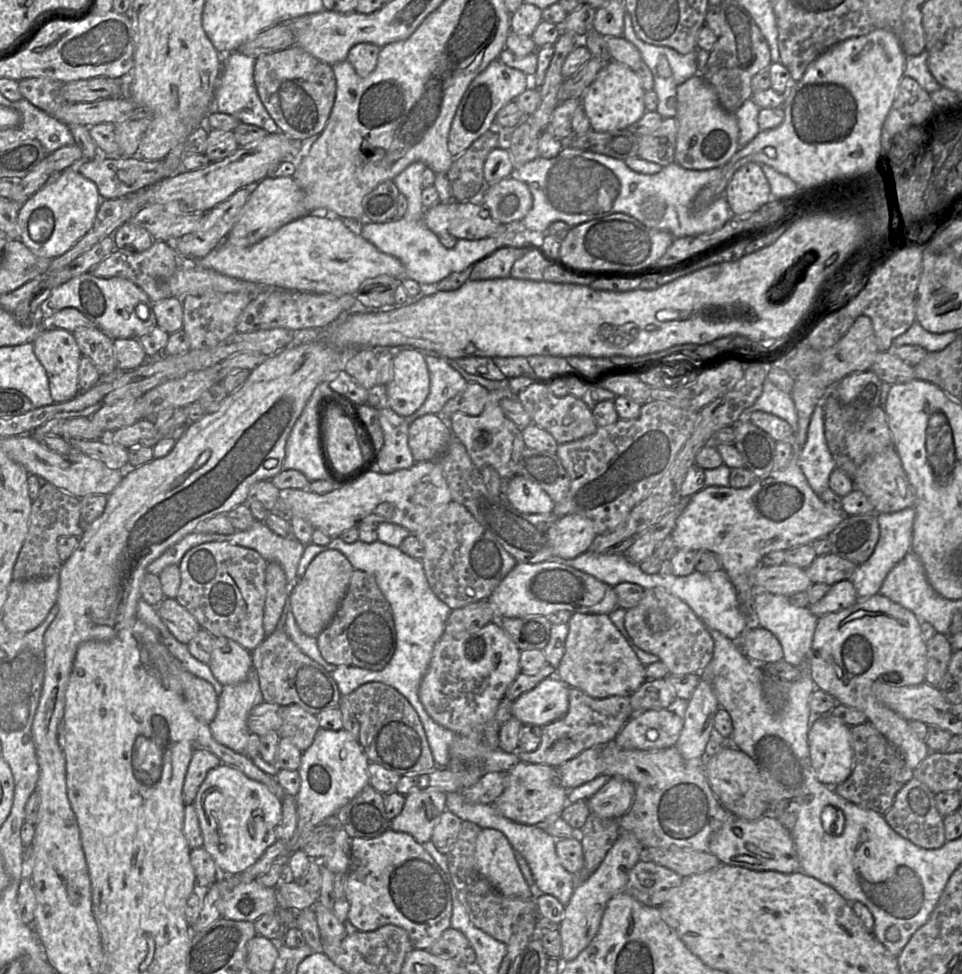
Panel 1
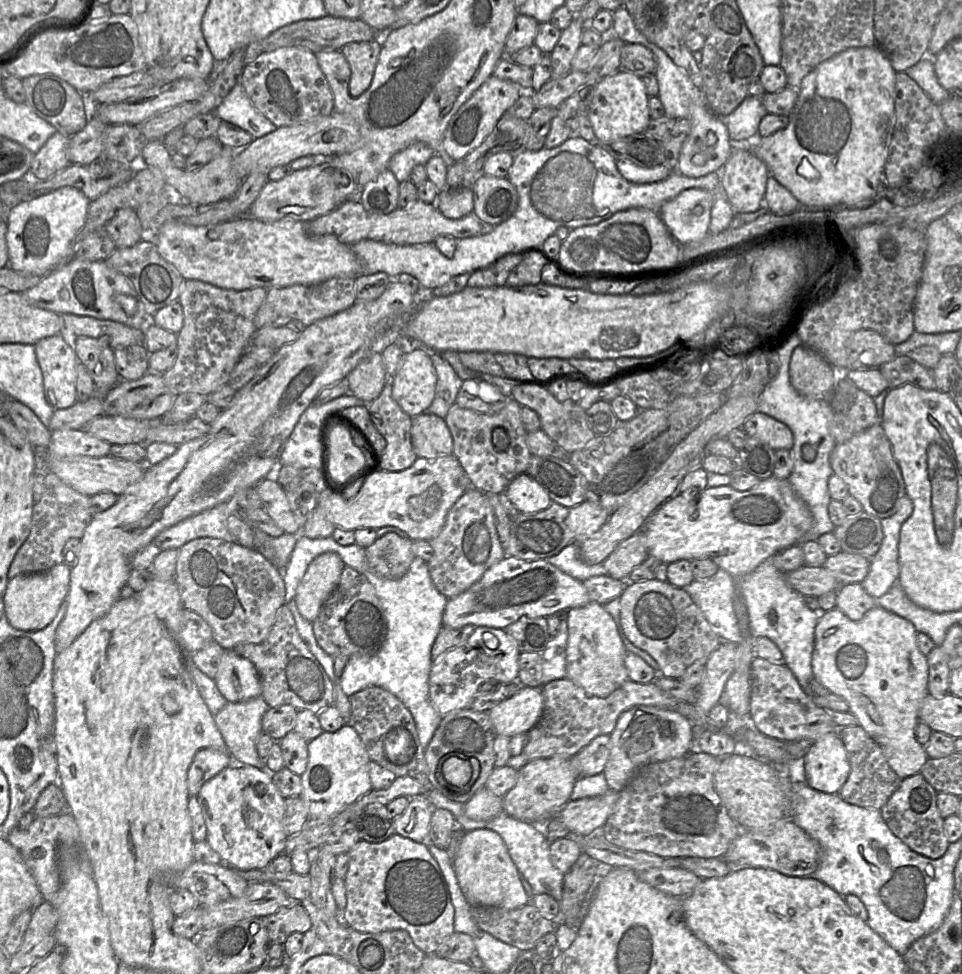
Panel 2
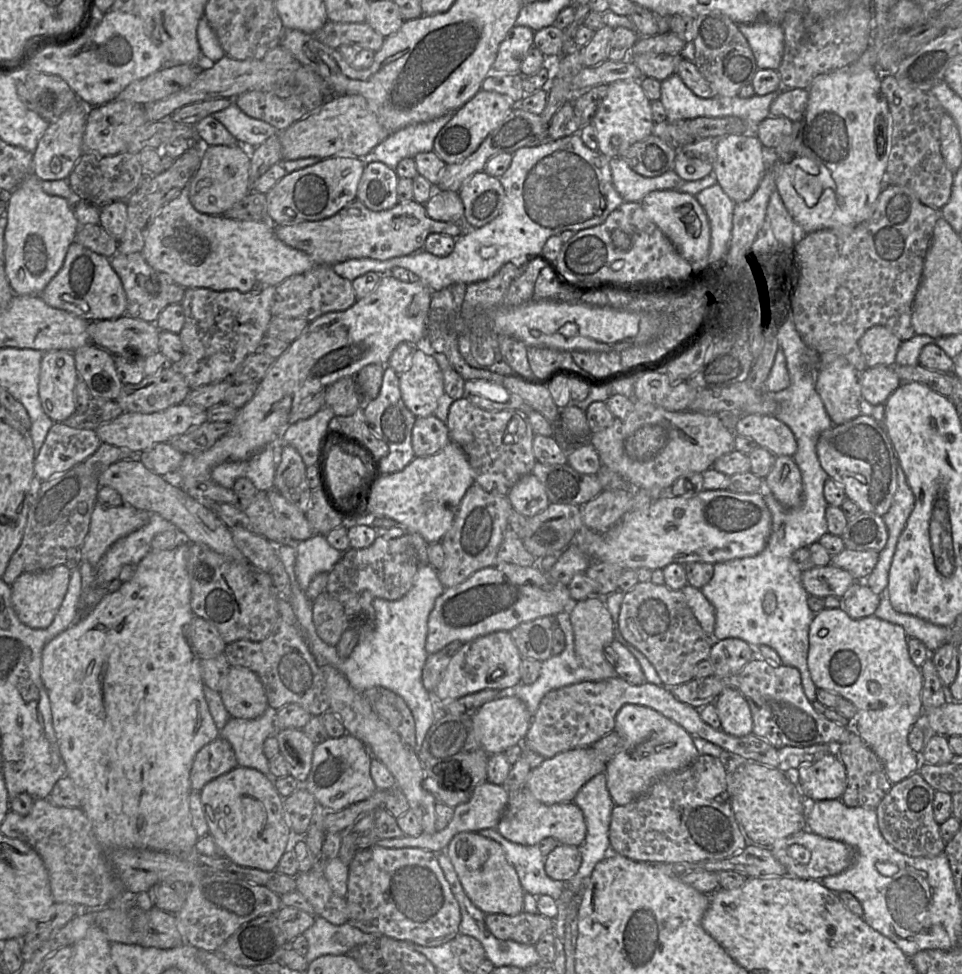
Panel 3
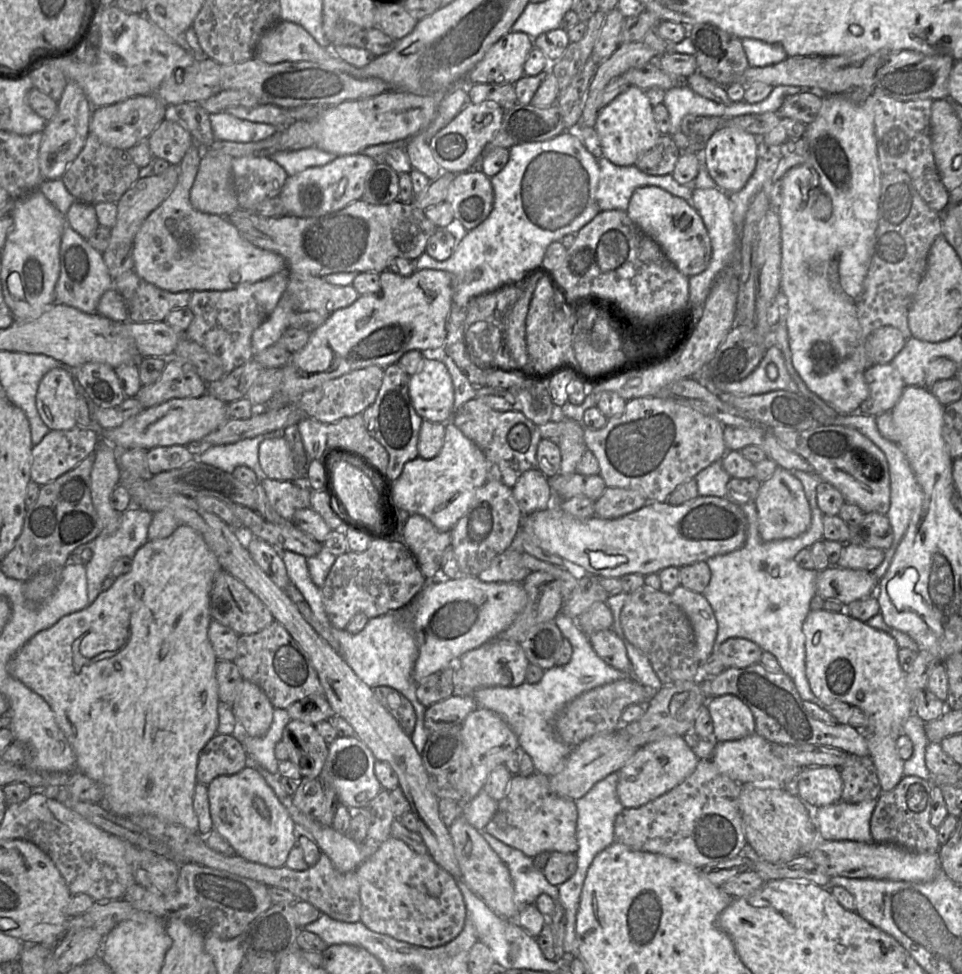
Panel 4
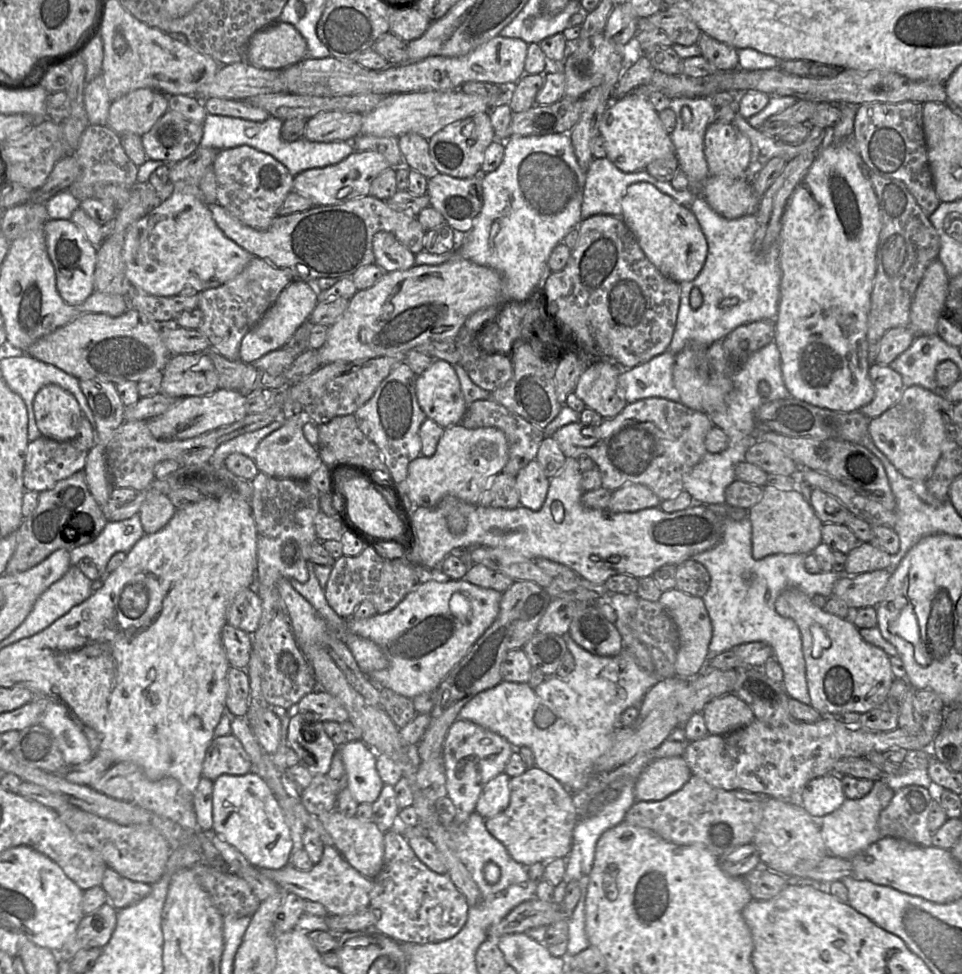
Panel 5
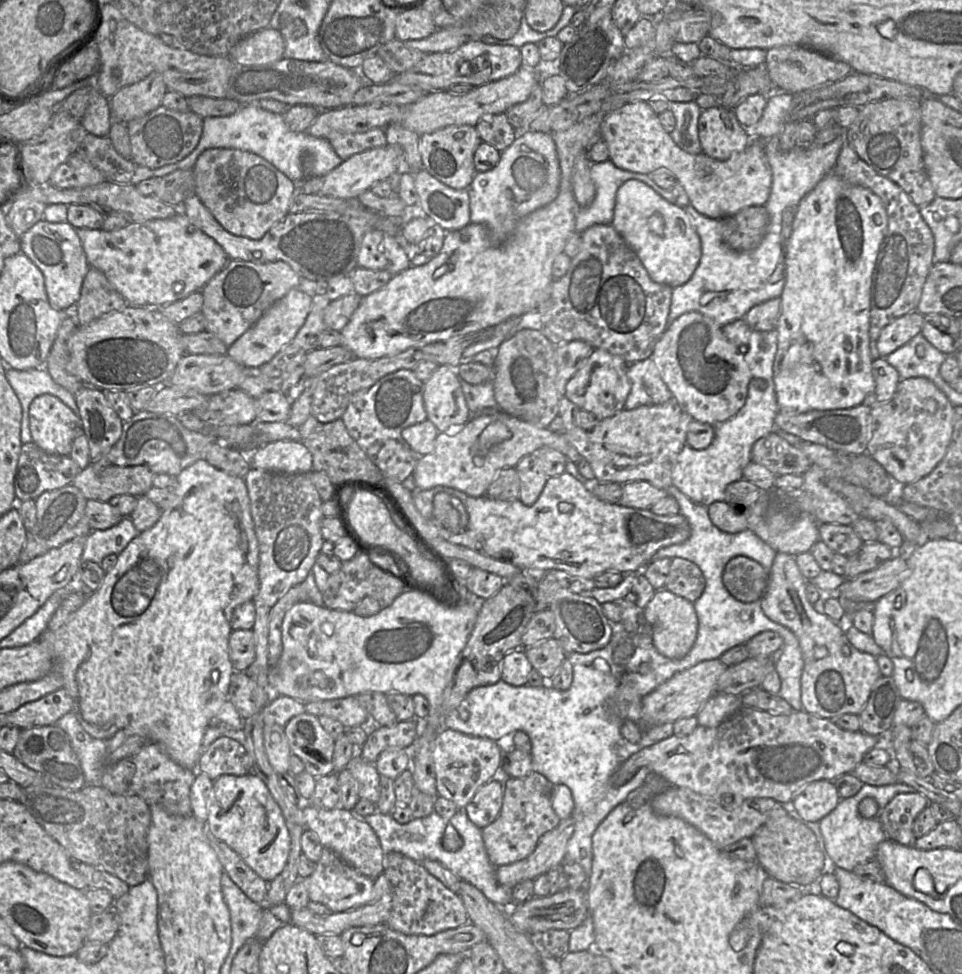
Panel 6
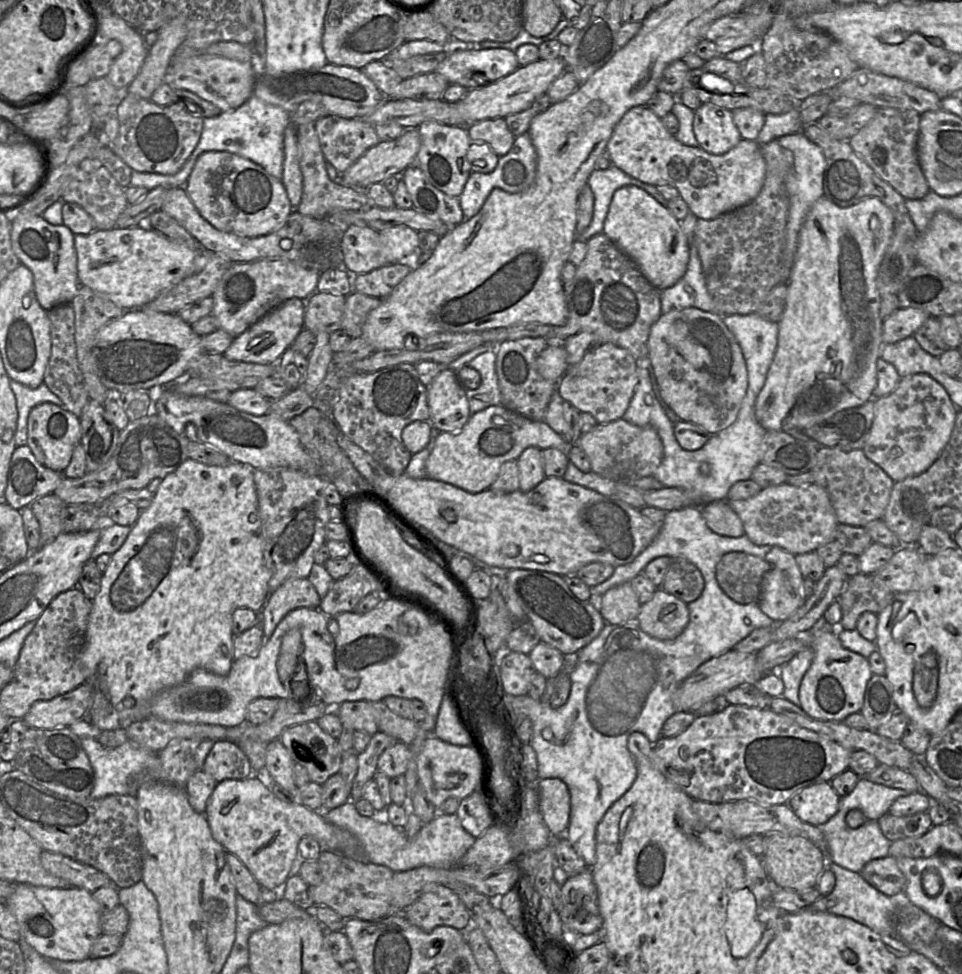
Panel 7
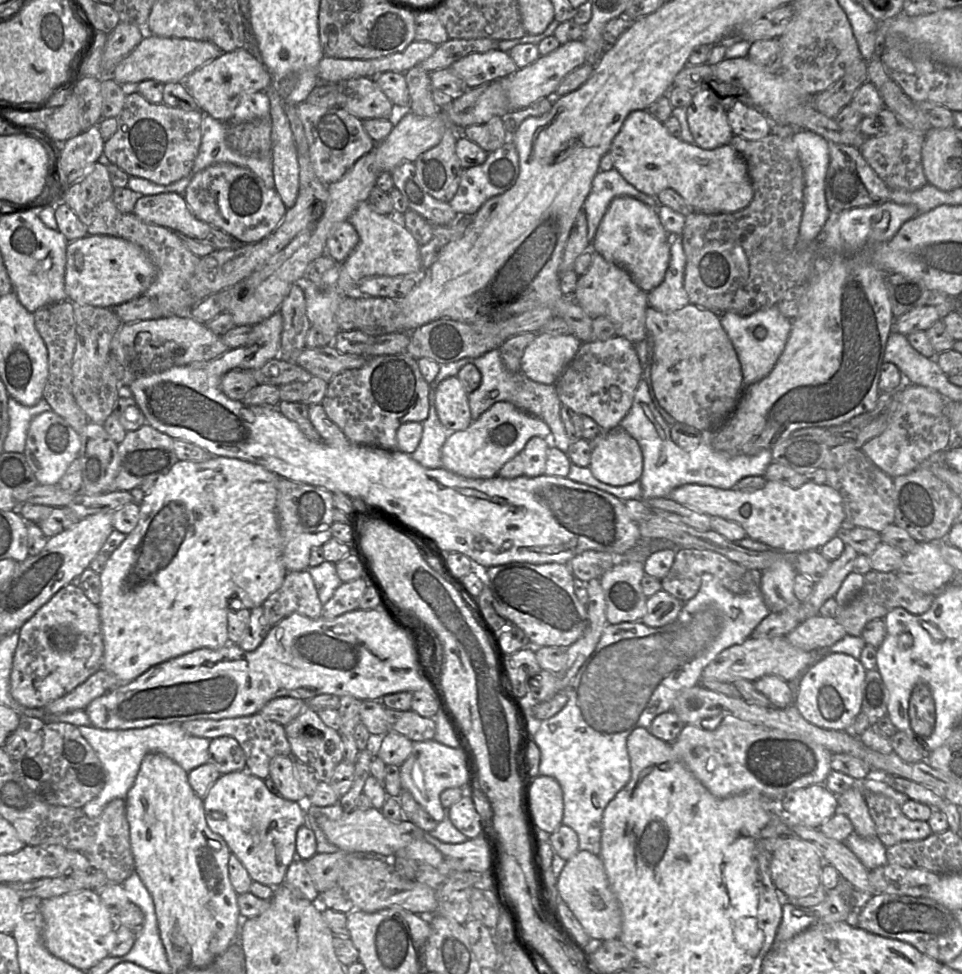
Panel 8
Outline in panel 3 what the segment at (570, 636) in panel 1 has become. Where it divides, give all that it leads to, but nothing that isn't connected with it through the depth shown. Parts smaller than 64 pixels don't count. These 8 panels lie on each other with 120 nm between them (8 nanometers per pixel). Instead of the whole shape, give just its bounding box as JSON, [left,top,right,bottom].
[570,597,618,681]

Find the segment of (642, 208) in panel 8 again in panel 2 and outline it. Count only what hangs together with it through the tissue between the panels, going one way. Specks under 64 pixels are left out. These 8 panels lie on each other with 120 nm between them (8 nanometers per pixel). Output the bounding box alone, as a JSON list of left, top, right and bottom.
[658,188,713,245]

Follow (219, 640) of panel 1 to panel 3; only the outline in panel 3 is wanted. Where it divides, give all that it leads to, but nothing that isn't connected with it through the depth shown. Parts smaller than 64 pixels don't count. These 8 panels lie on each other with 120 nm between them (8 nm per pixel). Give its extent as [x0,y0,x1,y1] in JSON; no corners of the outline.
[220,666,268,719]

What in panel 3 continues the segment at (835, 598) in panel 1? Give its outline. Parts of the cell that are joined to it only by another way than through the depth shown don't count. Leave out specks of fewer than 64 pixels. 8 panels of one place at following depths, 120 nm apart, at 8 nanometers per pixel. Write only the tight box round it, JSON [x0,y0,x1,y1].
[841,582,881,619]

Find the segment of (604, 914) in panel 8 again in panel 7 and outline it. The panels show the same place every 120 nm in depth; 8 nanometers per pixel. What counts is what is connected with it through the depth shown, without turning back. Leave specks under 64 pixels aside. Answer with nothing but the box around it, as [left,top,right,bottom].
[558,868,603,935]

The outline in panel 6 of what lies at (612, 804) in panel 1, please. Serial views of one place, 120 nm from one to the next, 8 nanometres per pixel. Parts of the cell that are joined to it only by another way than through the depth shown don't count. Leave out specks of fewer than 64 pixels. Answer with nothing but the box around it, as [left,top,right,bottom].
[481,771,561,867]

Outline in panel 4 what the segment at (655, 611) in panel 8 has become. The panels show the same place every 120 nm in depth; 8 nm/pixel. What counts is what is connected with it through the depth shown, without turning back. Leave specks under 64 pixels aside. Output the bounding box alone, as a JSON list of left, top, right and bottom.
[670,585,718,674]

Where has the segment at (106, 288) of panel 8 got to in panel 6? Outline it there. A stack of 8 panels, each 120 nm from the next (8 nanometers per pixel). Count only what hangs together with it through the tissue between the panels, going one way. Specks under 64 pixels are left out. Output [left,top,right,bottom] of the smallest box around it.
[75,210,229,310]

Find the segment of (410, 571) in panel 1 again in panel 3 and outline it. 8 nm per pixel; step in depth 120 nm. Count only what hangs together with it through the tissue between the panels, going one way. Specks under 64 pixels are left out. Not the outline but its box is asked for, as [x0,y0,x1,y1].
[294,534,445,752]

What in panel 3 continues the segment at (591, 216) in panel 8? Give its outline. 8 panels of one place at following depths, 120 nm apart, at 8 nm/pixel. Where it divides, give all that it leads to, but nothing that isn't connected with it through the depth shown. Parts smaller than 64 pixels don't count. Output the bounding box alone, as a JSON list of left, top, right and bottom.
[609,157,682,202]

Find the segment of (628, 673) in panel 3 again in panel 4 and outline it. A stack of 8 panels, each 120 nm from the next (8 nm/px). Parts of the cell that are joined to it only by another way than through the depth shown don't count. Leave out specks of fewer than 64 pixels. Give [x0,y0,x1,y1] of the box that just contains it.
[588,629,631,672]

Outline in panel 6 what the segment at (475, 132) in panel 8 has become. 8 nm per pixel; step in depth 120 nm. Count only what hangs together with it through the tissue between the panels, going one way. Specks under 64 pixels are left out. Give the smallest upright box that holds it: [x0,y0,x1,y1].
[475,113,518,152]

